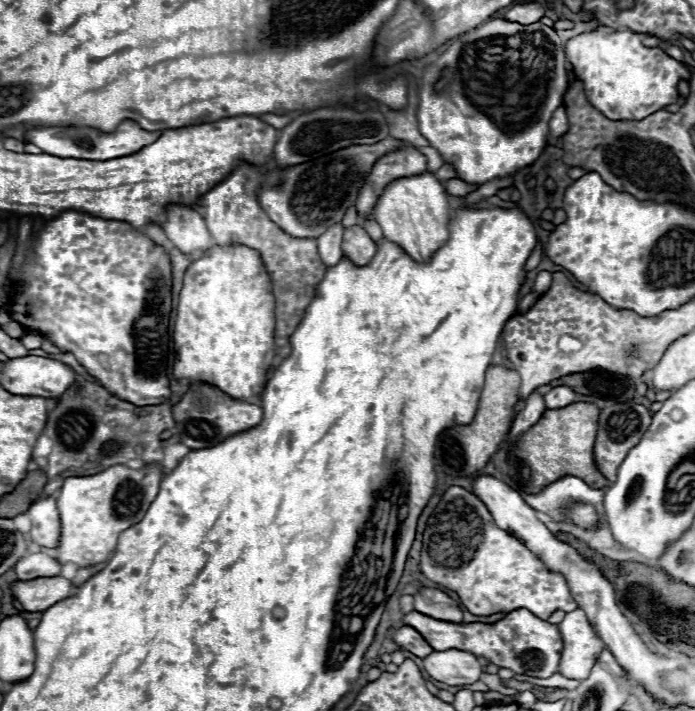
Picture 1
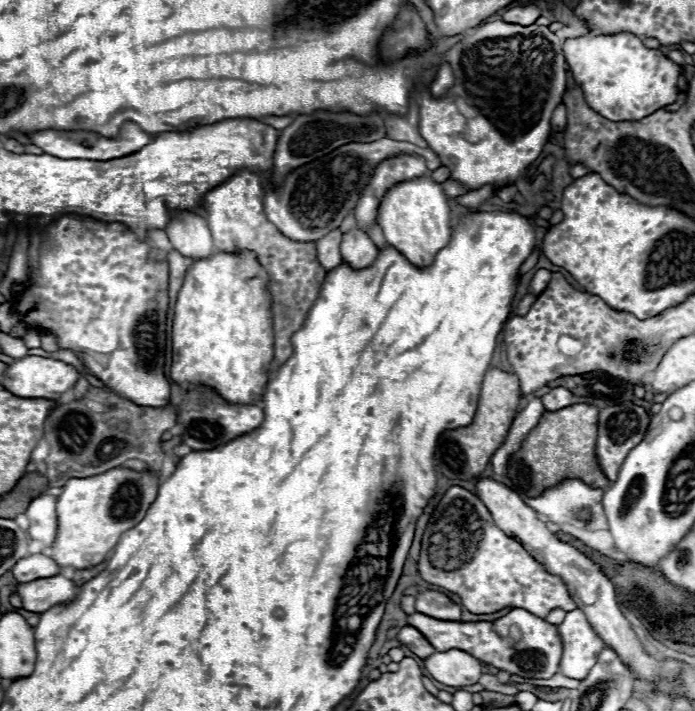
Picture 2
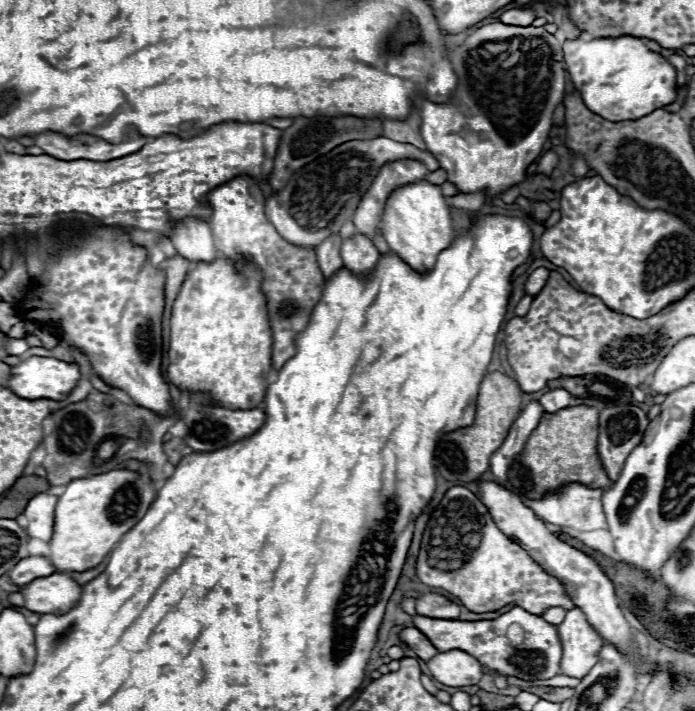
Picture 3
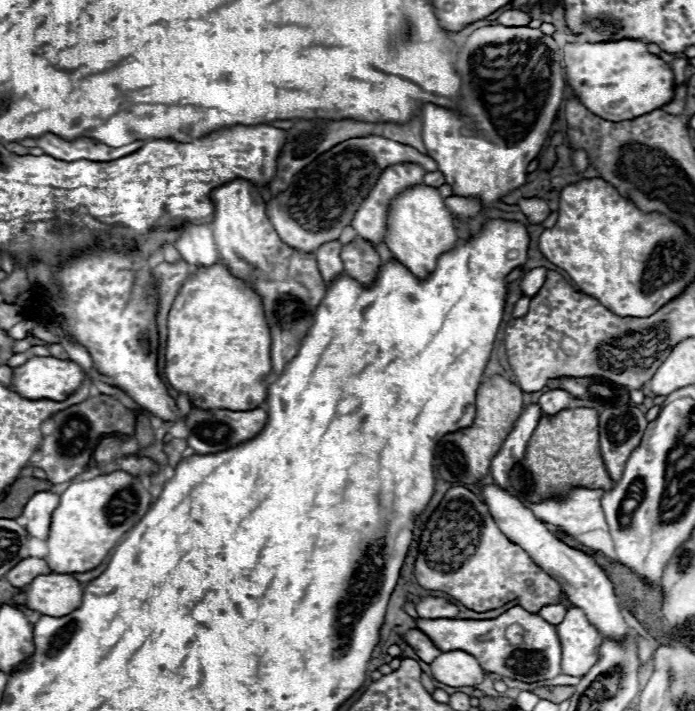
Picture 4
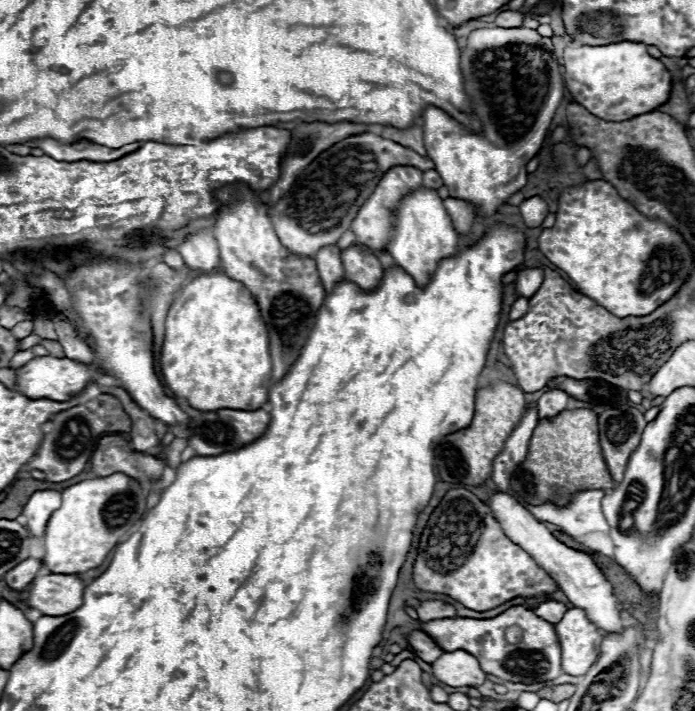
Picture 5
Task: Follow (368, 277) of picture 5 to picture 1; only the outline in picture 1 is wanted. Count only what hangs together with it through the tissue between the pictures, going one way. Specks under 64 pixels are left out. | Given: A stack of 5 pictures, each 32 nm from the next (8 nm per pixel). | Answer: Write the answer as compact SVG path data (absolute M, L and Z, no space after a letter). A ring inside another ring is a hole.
M352 226L344 232L342 254L356 266L366 266L376 256L376 244L362 226Z

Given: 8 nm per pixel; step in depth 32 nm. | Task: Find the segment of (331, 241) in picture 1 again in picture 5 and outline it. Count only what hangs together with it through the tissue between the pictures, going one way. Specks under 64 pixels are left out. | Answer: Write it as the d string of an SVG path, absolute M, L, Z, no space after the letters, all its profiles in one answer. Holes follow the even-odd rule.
M326 246L316 254L316 266L318 266L318 274L322 280L322 286L326 290L326 294L330 294L336 284L344 278L344 268L342 268L342 260L340 260L340 250L338 246Z

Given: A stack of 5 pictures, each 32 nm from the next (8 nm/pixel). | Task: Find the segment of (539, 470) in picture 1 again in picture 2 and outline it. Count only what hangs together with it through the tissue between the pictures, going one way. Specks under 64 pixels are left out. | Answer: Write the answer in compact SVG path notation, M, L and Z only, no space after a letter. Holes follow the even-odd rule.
M574 404L556 412L544 412L538 426L526 436L522 448L508 464L508 478L516 490L536 498L548 486L556 486L564 478L580 478L588 486L600 486L600 470L596 462L596 434L598 434L598 408L590 404Z

